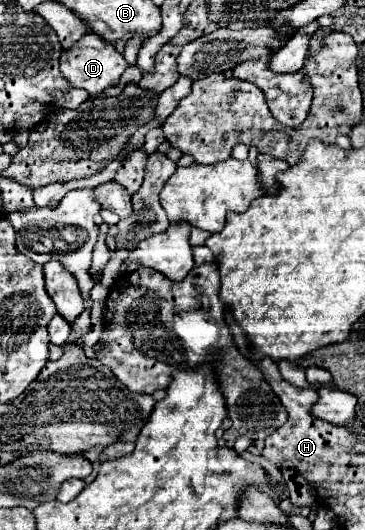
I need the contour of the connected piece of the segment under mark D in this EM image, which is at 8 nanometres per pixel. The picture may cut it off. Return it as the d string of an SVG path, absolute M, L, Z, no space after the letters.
M87 33L79 41L79 51L63 51L59 63L61 63L61 73L65 75L65 79L69 79L73 87L85 89L89 95L99 95L109 87L117 87L123 71L127 69L127 61L115 49L115 45L103 43L97 35L91 35L91 33Z

